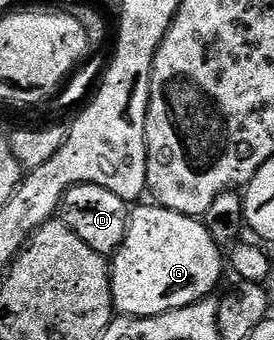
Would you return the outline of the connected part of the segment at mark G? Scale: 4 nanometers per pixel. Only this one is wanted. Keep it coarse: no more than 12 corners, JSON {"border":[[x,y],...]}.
{"border":[[138,204],[111,258],[113,307],[154,317],[210,296],[204,220]]}

